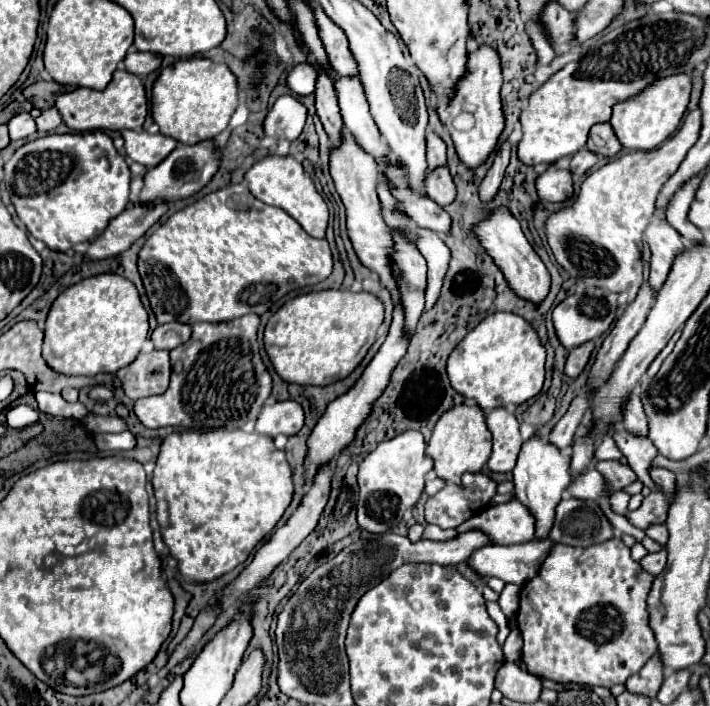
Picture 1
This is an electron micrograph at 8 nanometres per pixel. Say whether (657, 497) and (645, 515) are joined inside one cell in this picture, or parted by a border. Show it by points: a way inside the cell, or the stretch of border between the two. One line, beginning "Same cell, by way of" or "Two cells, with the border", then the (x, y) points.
Same cell, by way of (645, 514)

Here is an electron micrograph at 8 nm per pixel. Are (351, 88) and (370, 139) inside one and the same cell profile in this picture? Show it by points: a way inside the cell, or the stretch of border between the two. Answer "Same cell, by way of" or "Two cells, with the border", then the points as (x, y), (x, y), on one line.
Same cell, by way of (356, 114)

